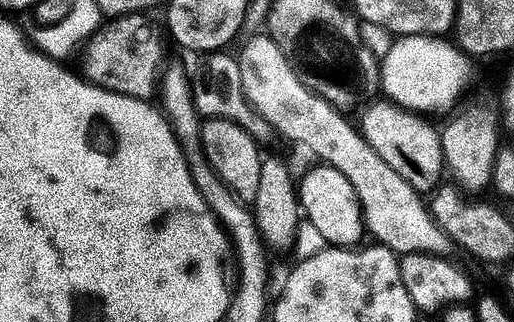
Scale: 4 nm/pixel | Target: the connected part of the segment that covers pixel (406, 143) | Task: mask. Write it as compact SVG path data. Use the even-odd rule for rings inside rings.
M387 100L376 101L367 107L368 111L363 111L364 119L358 122L360 133L370 148L378 152L382 160L386 160L386 164L390 164L390 168L402 176L402 180L406 180L406 184L419 190L421 195L431 195L446 178L441 131L435 130L427 117L403 110L401 106Z

